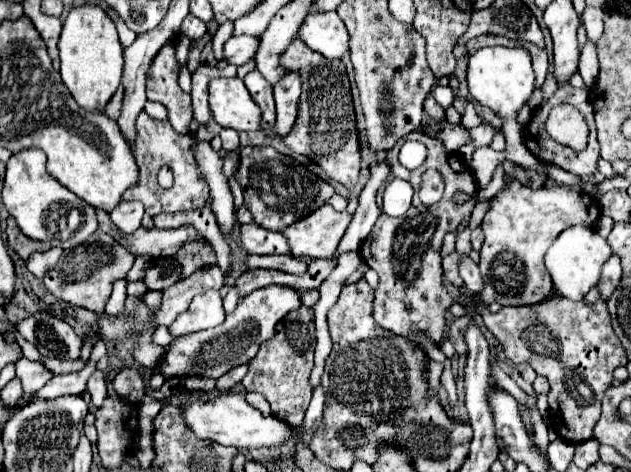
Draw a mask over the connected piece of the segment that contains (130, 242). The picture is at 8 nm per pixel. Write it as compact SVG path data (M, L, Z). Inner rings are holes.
M98 212L98 224L102 226L102 230L108 230L112 234L112 238L122 244L128 252L132 252L134 256L152 256L152 258L168 258L172 254L176 254L176 250L188 242L188 240L198 240L202 238L192 226L182 226L182 228L174 228L174 230L146 230L146 228L138 228L134 234L122 234L118 232L118 228L112 226L110 216L106 216L106 212Z

